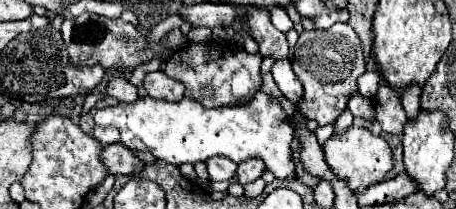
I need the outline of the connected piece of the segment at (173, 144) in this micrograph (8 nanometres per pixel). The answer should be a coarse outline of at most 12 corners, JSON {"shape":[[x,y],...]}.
{"shape":[[265,93],[207,109],[141,97],[95,109],[173,165],[261,159],[295,179],[293,123]]}

